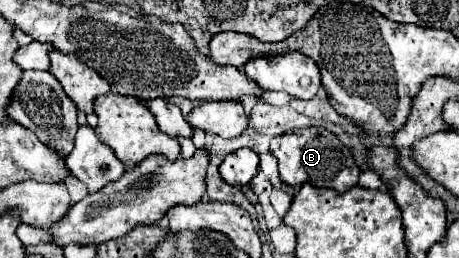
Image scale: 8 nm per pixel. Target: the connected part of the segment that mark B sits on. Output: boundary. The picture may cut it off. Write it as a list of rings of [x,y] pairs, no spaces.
[[[303,128],[297,132],[281,134],[271,140],[271,154],[279,160],[279,174],[281,180],[289,186],[301,186],[305,182],[321,188],[331,188],[337,194],[345,192],[347,188],[357,186],[359,180],[359,166],[353,160],[349,148],[345,148],[337,136],[327,132],[325,128]]]

